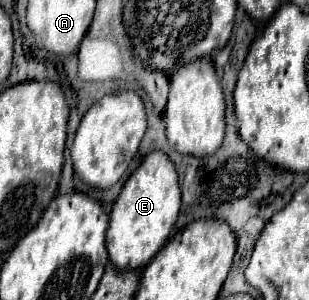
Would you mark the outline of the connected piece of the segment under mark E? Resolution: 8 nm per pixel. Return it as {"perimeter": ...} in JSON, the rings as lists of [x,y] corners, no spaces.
{"perimeter":[[[155,150],[143,158],[139,168],[125,182],[109,213],[107,254],[119,270],[139,270],[165,246],[181,208],[181,190],[175,164],[165,152]]]}

